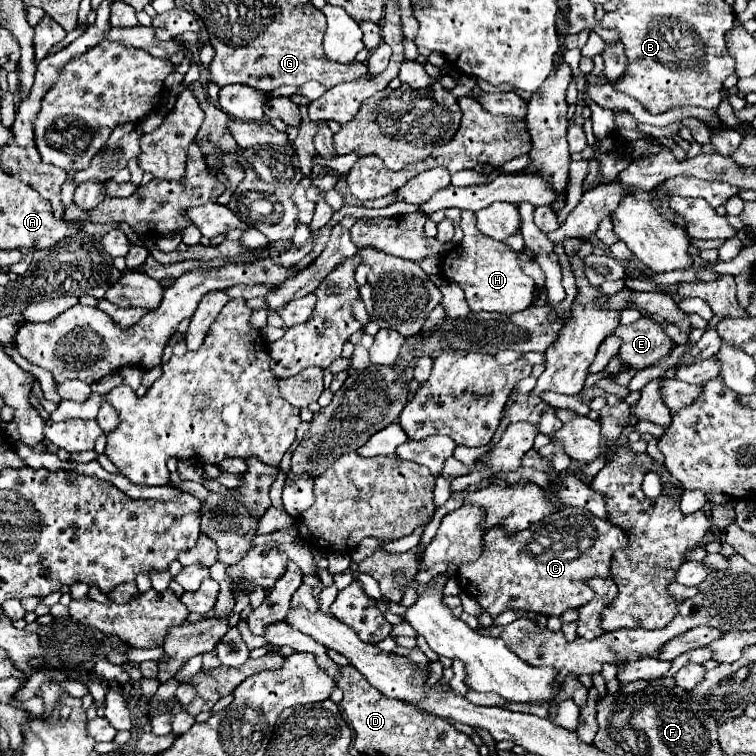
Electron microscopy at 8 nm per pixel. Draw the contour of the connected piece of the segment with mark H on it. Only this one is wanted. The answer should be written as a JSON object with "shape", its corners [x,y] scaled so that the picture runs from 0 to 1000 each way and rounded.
{"shape":[[[623,279],[610,282],[610,300],[615,313],[610,324],[604,324],[604,329],[586,343],[586,364],[612,382],[615,396],[628,414],[657,411],[679,417],[684,411],[697,409],[700,403],[705,403],[708,396],[708,372],[692,361],[687,335],[679,332],[665,319],[655,319],[652,313],[639,311],[628,295],[631,295],[628,282]]]}

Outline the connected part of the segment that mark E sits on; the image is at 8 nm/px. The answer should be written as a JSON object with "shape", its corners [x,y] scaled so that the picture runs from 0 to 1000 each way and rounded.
{"shape":[[[848,419],[845,425],[840,425],[835,430],[819,430],[808,443],[821,448],[819,475],[829,478],[837,488],[853,488],[853,485],[869,480],[874,472],[885,470],[890,462],[890,451],[877,440],[877,433],[866,425],[861,425],[858,419]]]}

